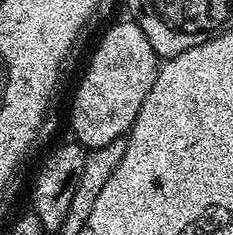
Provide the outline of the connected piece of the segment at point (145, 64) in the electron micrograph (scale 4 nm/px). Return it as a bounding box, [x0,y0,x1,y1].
[71,21,161,150]

